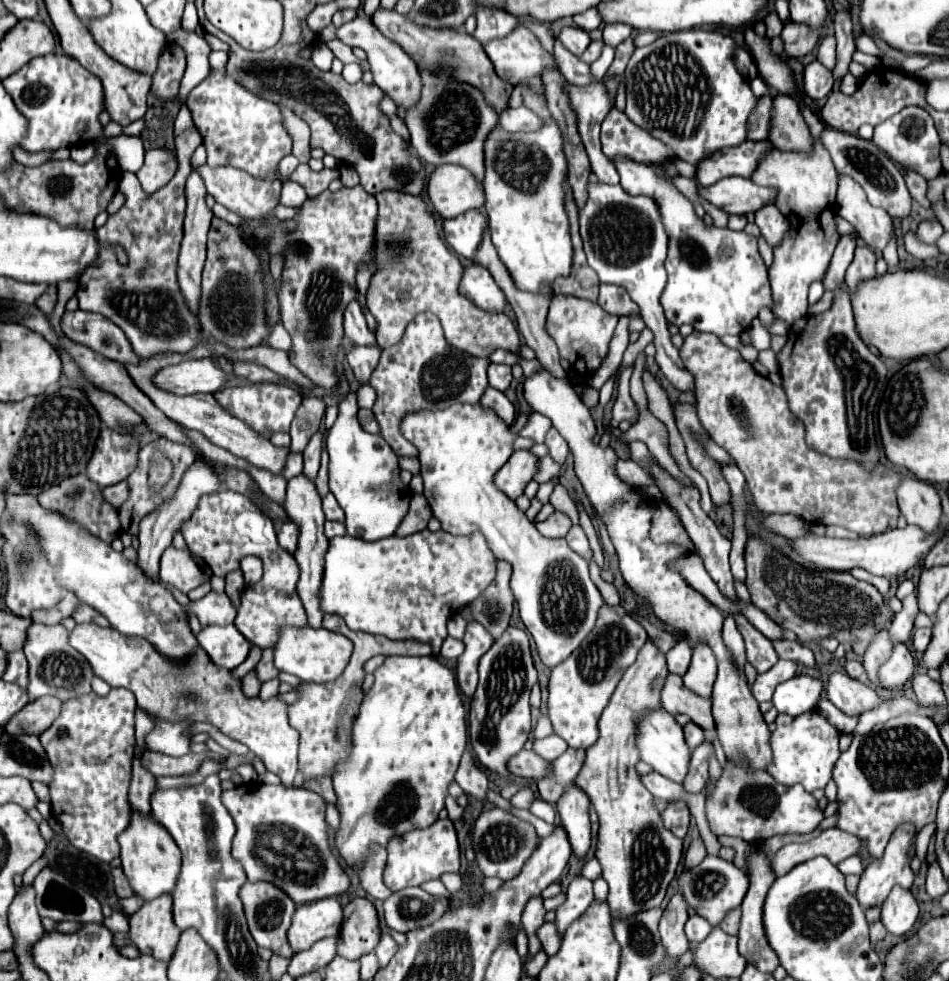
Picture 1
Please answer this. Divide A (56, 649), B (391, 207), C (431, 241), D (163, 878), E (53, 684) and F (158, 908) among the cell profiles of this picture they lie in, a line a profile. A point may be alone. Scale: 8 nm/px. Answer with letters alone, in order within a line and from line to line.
A E
B C
D
F

